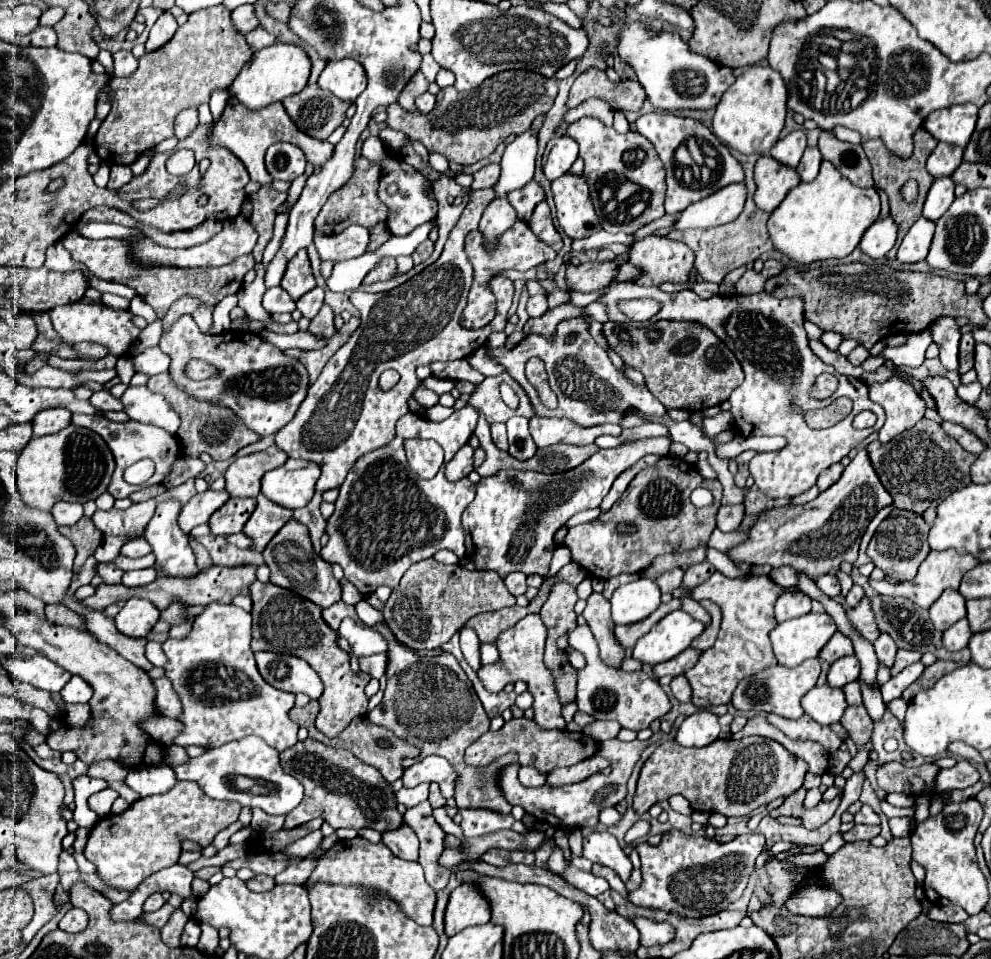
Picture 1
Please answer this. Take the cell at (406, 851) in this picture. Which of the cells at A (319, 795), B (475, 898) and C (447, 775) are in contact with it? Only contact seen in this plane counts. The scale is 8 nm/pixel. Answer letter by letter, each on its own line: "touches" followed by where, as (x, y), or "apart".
A: touches (393, 828)
B: apart
C: apart

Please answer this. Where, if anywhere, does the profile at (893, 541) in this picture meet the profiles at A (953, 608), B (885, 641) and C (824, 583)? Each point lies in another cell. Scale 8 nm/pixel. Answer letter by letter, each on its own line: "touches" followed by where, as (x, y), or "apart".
A: apart
B: apart
C: apart

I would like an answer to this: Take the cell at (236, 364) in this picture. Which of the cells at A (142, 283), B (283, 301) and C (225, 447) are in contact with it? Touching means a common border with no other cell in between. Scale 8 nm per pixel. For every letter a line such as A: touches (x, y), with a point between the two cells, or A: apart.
A: touches (197, 325)
B: apart
C: touches (214, 402)

